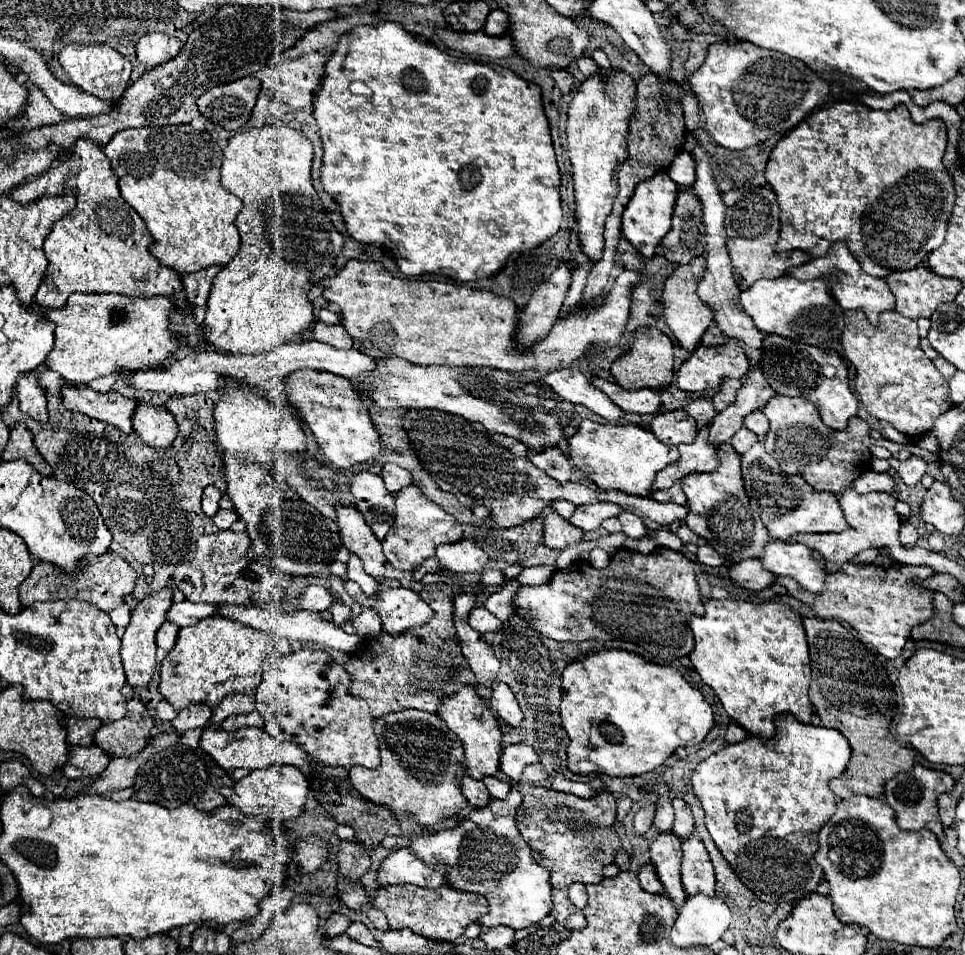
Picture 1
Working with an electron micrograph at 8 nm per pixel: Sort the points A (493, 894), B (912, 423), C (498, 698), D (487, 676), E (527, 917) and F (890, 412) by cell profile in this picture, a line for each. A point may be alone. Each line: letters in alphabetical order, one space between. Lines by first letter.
A E
B F
C
D

